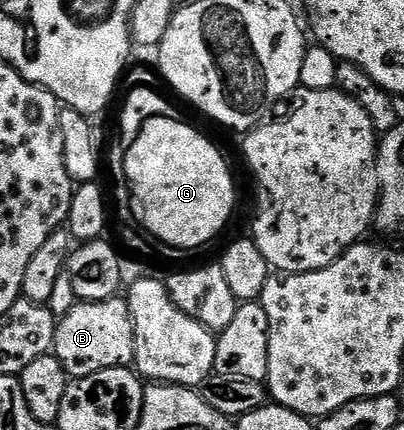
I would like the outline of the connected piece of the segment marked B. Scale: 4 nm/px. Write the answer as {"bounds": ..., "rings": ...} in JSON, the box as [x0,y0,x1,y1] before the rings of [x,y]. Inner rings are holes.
{"bounds":[52,297,138,377],"rings":[[[115,297],[95,303],[78,301],[75,304],[75,307],[66,316],[61,316],[58,319],[52,352],[64,365],[67,376],[81,377],[92,373],[100,373],[100,369],[133,364],[136,359],[138,337],[134,334],[134,317],[130,312],[129,302],[125,298]]]}

